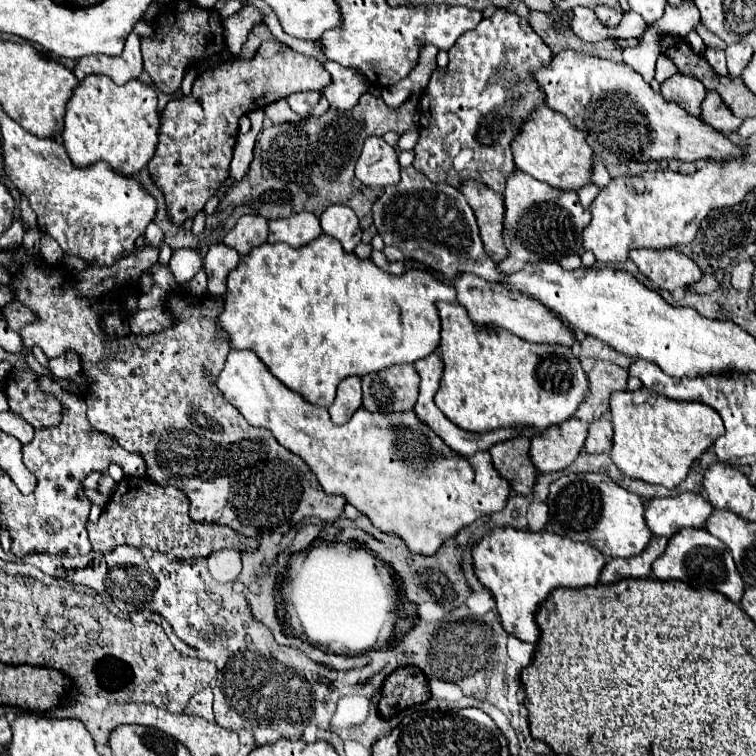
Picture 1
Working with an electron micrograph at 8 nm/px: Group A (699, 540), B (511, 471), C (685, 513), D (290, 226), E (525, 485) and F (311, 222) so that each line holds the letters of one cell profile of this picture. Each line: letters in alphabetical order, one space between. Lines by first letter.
A
B E
C
D F

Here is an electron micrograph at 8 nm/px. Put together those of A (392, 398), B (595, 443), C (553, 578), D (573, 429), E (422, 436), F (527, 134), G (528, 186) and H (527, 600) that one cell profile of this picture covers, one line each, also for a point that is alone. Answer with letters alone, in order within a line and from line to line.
A
B
C H
D
E
F
G

